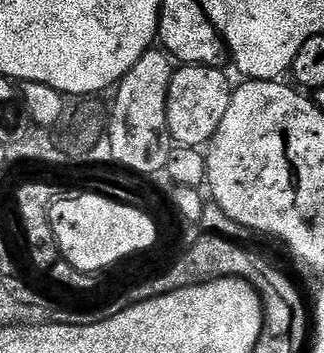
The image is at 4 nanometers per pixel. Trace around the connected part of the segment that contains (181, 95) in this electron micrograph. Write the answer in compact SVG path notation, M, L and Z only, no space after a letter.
M180 66L172 73L172 81L168 87L168 97L166 98L166 110L164 122L166 132L169 137L176 139L175 143L182 148L203 149L208 141L218 130L218 122L222 122L222 114L226 114L226 106L230 102L233 89L228 88L228 80L223 76L220 68L203 68L202 66Z

